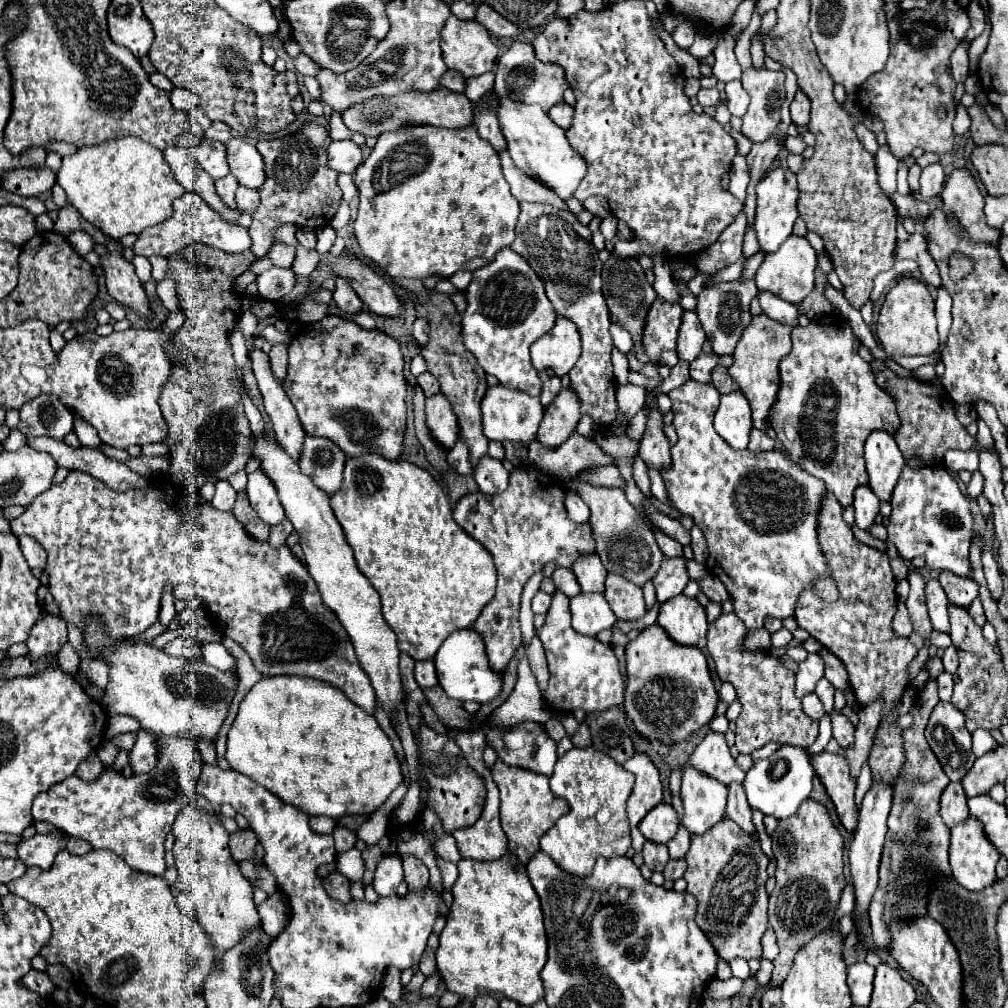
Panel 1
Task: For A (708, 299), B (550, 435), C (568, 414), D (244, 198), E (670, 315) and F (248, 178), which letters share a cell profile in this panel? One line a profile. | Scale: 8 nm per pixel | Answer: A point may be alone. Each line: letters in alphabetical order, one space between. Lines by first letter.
A
B C
D
E
F

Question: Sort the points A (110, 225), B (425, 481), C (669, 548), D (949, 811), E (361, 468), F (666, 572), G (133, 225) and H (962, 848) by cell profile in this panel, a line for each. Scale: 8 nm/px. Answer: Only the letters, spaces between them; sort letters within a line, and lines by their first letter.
A G
B E
C
D
F
H

